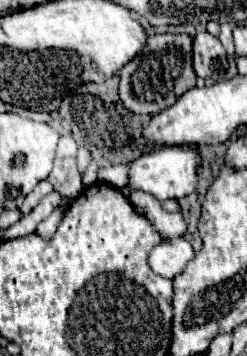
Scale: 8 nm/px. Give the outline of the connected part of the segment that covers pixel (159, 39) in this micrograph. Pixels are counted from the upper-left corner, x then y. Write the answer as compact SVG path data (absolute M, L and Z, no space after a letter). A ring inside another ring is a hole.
M189 34L149 36L143 50L119 72L121 76L119 96L123 100L123 106L133 114L159 114L165 108L173 106L181 94L185 94L189 88L195 86L191 50L193 38Z

